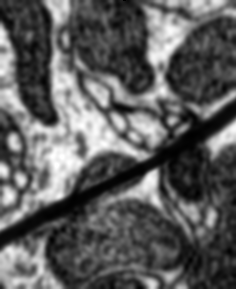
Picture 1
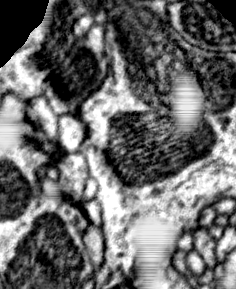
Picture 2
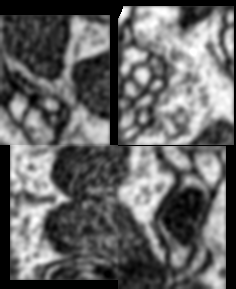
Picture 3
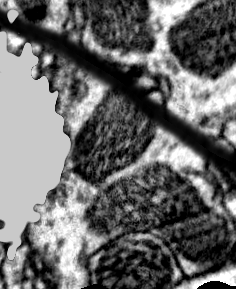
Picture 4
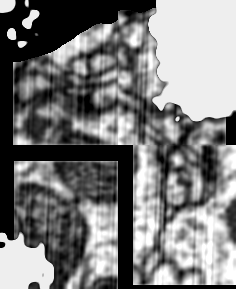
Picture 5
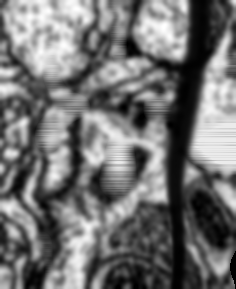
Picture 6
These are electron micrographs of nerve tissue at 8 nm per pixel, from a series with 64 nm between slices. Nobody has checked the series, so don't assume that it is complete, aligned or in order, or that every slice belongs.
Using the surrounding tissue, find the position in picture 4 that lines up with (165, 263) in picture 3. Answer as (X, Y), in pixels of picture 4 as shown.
(219, 209)

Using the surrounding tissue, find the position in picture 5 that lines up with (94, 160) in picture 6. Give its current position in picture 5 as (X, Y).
(95, 130)

